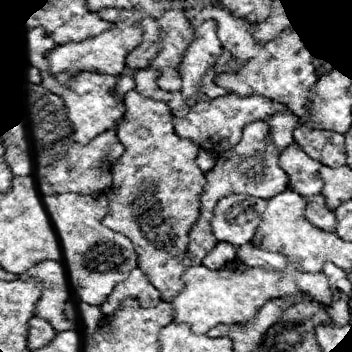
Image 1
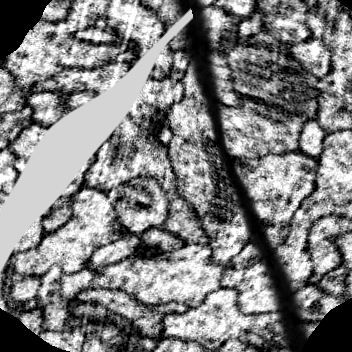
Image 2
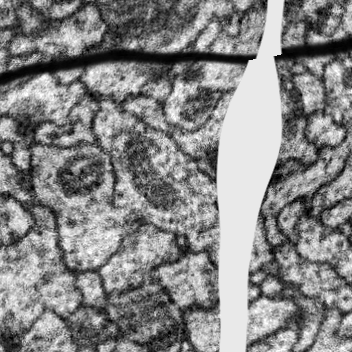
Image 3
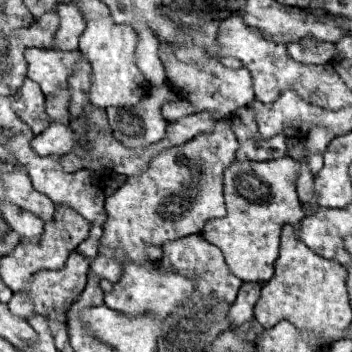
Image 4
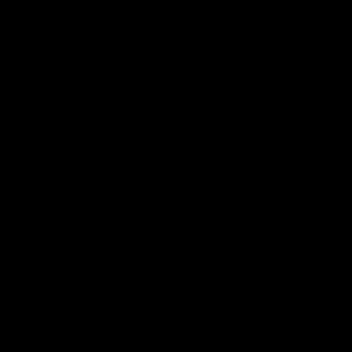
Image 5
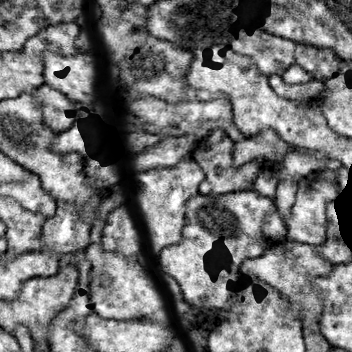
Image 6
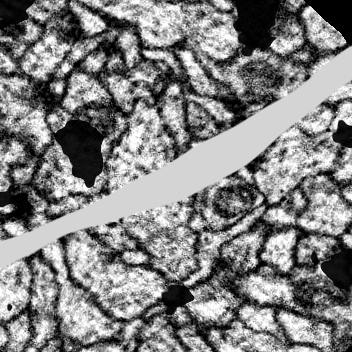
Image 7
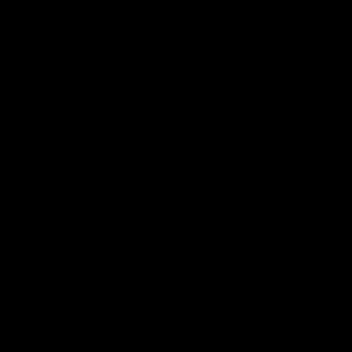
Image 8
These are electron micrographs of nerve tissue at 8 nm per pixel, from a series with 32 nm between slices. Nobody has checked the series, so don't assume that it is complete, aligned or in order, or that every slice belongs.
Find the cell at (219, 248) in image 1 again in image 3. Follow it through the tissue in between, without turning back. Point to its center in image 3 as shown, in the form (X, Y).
(161, 88)

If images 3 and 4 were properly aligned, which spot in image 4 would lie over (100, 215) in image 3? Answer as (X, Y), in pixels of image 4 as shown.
(240, 226)

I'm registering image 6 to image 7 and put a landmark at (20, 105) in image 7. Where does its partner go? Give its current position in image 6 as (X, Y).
(289, 267)

